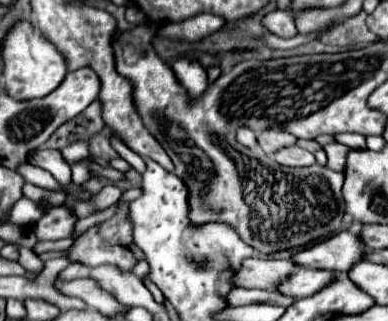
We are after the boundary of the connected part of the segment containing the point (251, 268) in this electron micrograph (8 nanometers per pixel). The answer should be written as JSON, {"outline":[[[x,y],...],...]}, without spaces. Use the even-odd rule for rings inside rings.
{"outline":[[[247,259],[235,273],[235,287],[243,289],[277,289],[279,283],[287,281],[299,265],[295,261],[275,259]]]}

